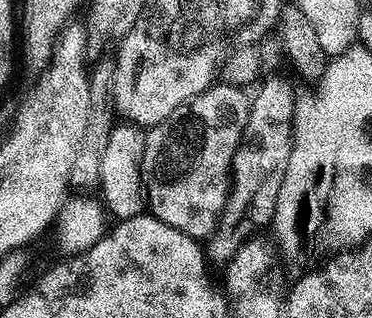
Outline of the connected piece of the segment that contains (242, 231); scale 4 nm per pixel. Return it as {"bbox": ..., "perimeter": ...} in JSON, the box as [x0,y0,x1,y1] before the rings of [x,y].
{"bbox":[204,76,300,266],"perimeter":[[[268,76],[257,85],[258,93],[253,93],[246,135],[234,155],[230,198],[226,201],[217,232],[209,237],[204,248],[209,263],[214,266],[225,265],[244,241],[273,221],[280,185],[284,183],[284,170],[288,170],[288,158],[294,145],[294,114],[300,100],[294,97],[294,88],[284,77]]]}

